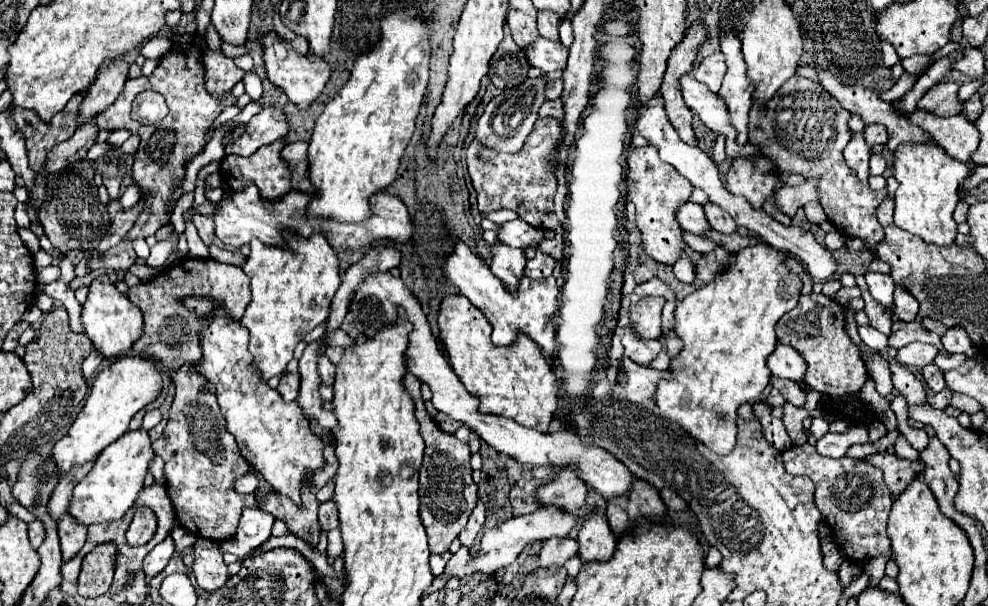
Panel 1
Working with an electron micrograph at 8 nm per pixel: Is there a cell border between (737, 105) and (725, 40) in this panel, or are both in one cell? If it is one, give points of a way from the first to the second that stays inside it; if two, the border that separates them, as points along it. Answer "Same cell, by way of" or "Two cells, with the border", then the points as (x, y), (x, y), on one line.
Same cell, by way of (737, 73)

